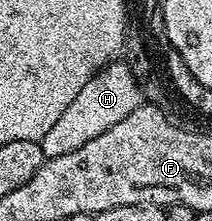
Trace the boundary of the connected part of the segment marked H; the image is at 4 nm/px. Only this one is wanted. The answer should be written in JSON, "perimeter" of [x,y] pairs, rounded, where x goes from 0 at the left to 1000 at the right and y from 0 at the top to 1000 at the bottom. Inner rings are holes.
{"perimeter":[[[524,276],[448,330],[340,439],[321,471],[321,493],[283,511],[283,534],[226,602],[208,602],[193,629],[198,692],[212,715],[283,710],[297,692],[344,692],[354,674],[377,674],[377,656],[401,656],[410,638],[439,638],[448,620],[472,620],[472,602],[495,602],[505,584],[528,584],[528,566],[552,566],[623,511],[623,493],[665,484],[679,462],[670,394],[627,344],[623,312],[590,276]]]}

